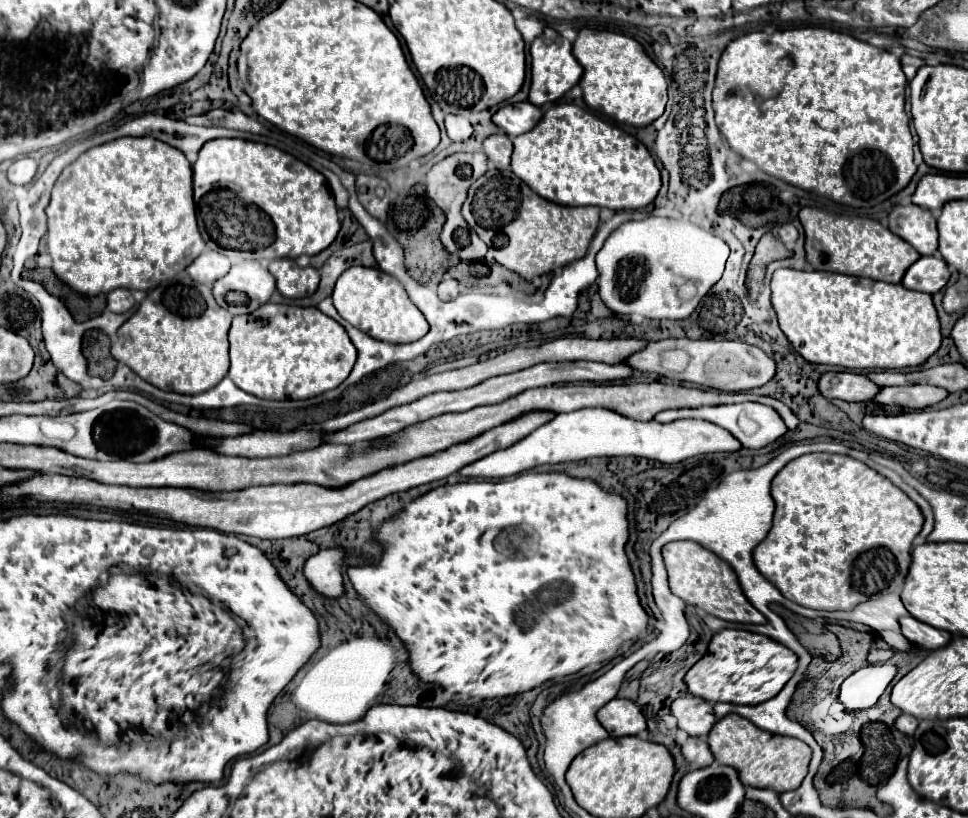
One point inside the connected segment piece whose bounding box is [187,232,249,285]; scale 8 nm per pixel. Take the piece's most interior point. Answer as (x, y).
(215, 261)

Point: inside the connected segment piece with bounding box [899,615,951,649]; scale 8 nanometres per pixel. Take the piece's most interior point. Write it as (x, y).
(920, 634)

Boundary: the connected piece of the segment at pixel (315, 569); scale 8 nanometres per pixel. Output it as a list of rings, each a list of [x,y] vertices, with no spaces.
[[[331,547],[331,549],[319,551],[317,555],[311,555],[305,561],[303,575],[307,577],[307,581],[315,589],[315,593],[319,593],[327,599],[339,599],[343,595],[341,567],[343,567],[347,555],[349,555],[349,549]]]

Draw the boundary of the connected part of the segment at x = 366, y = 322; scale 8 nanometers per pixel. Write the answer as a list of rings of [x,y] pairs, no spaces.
[[[349,267],[335,283],[333,303],[345,321],[379,341],[411,343],[421,339],[429,331],[429,323],[413,305],[403,285],[395,277],[381,273],[379,269]]]

